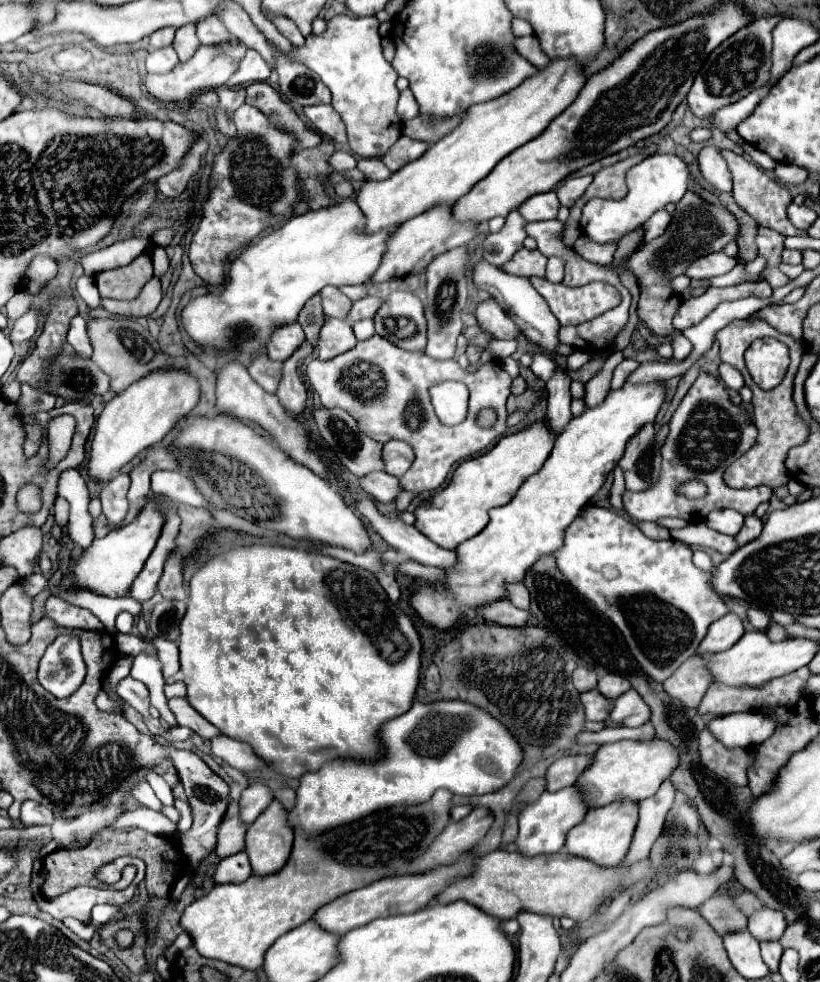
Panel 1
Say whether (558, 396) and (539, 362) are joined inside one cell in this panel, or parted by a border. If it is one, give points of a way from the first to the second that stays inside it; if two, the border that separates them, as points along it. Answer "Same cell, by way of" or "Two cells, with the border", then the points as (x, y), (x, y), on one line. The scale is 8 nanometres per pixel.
Two cells, with the border (546, 381), (549, 381), (555, 375), (555, 372), (558, 370), (558, 367), (560, 365)

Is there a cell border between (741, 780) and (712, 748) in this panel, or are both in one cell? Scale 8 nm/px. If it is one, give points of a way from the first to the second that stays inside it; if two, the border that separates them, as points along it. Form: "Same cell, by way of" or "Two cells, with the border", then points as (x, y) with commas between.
Same cell, by way of (724, 766)

